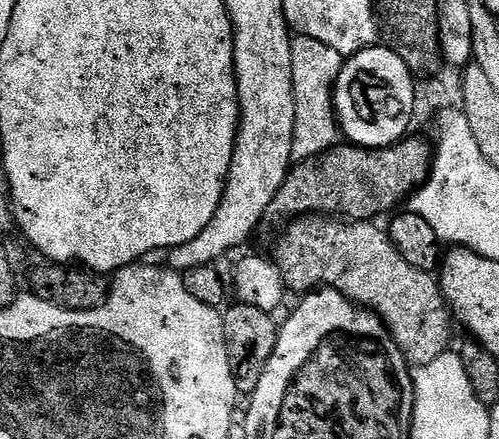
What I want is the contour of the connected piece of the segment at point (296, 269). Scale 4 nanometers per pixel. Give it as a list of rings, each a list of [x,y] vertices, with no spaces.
[[[303,216],[293,219],[274,246],[272,261],[282,273],[287,291],[313,292],[329,288],[340,292],[355,306],[374,314],[400,348],[411,367],[432,364],[450,346],[452,315],[442,287],[434,274],[412,268],[392,244],[389,233],[373,221],[352,222],[334,216]]]

